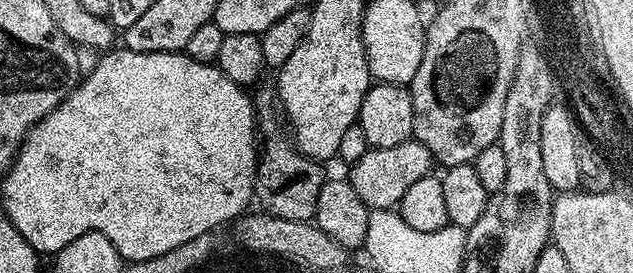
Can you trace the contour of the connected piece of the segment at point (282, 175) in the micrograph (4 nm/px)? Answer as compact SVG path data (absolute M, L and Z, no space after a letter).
M272 89L261 90L258 94L254 93L252 100L257 119L257 132L261 137L257 171L253 181L256 201L258 203L261 201L260 209L266 214L274 214L283 220L313 222L317 216L319 188L323 188L323 184L327 181L326 167L301 153L287 137L282 119L275 109L275 94Z

